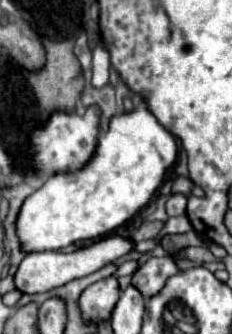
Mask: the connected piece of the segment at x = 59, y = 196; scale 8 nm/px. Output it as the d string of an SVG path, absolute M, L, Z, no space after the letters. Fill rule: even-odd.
M138 103L132 113L114 115L110 129L106 133L100 133L94 157L84 165L84 169L80 169L78 173L52 175L38 191L24 199L16 217L16 235L20 239L20 249L24 253L58 251L76 241L100 239L120 229L152 199L154 191L162 185L166 169L170 169L176 161L176 153L178 147L174 137L156 121L156 117L146 109L144 103Z

